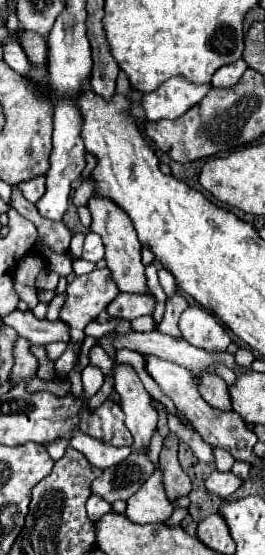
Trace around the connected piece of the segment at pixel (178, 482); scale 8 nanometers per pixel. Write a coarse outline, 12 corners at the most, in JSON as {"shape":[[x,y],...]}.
{"shape":[[178,439],[160,453],[164,487],[170,501],[188,495],[192,489],[188,475],[178,463]]}

